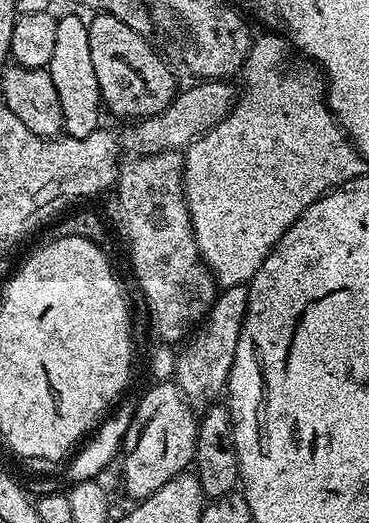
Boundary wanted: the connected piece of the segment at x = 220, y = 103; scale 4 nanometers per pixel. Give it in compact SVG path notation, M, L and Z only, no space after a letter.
M198 81L187 91L179 90L174 100L160 113L150 119L137 120L123 133L123 145L128 147L135 156L155 155L161 151L177 151L190 146L194 140L208 133L231 111L236 102L233 82L230 81Z

